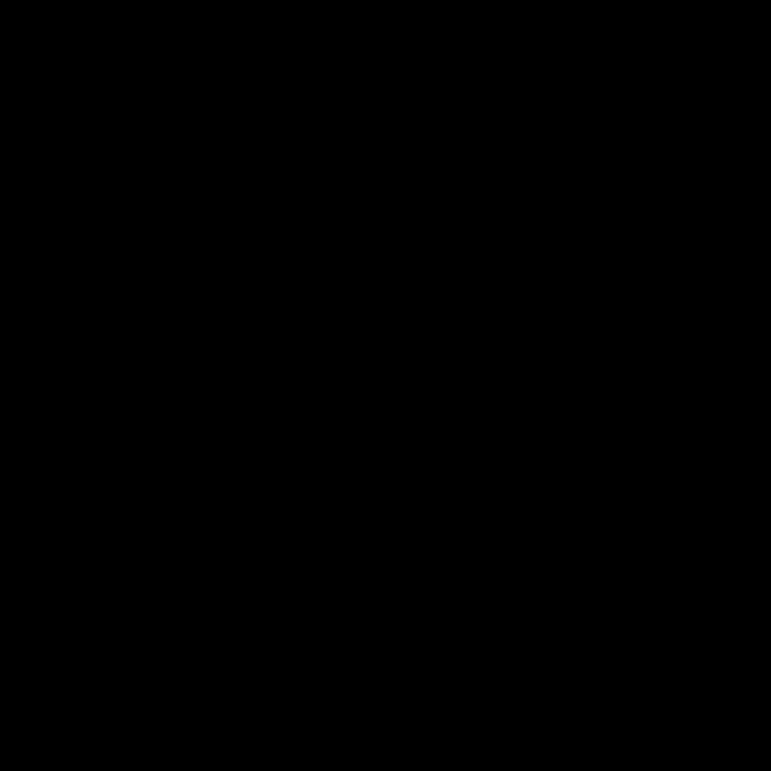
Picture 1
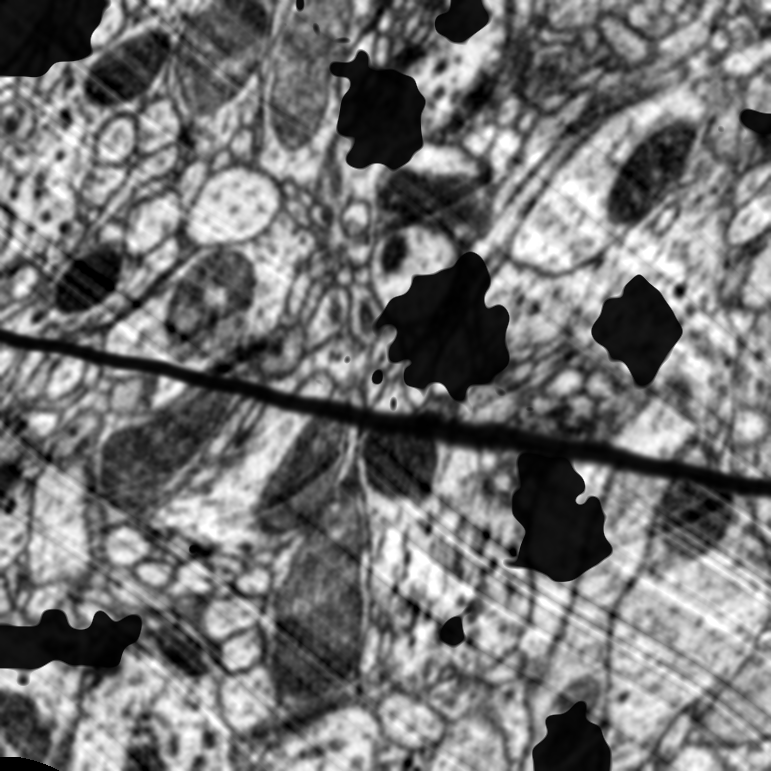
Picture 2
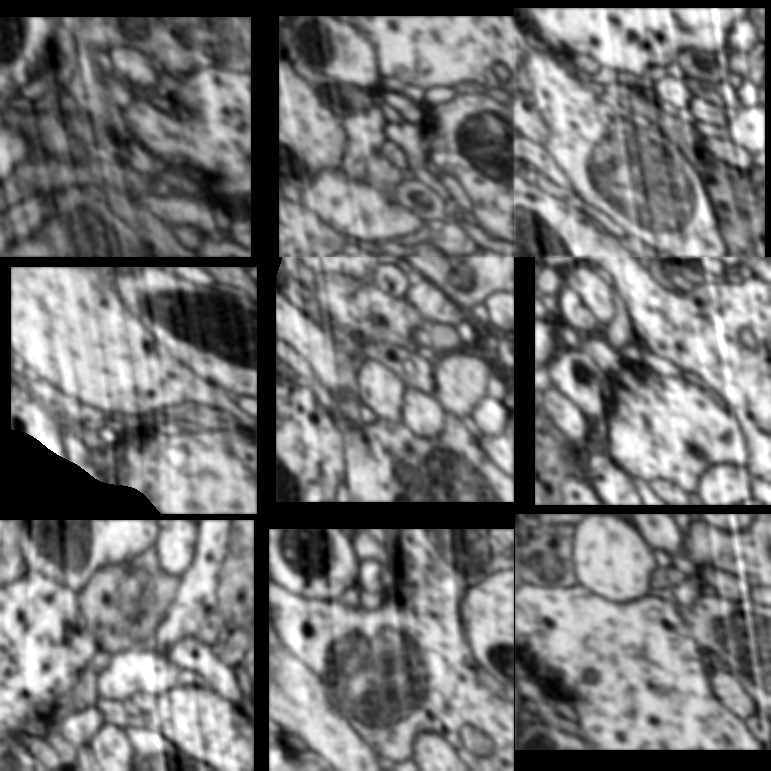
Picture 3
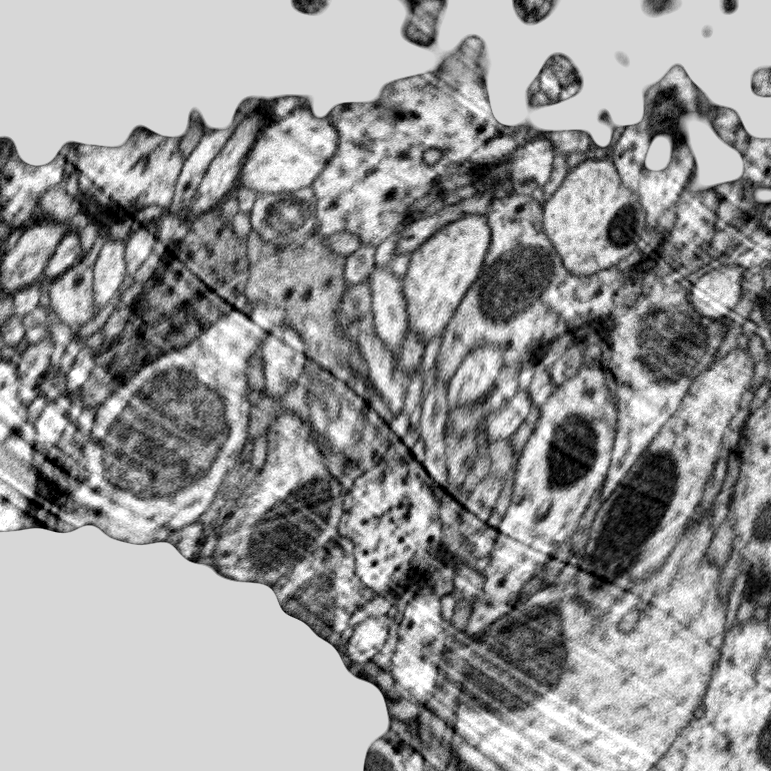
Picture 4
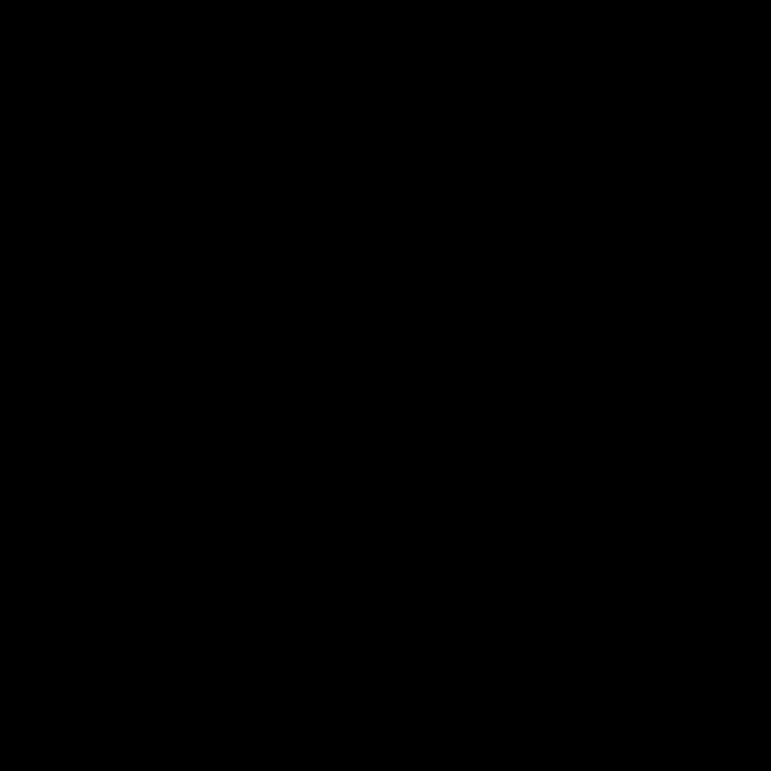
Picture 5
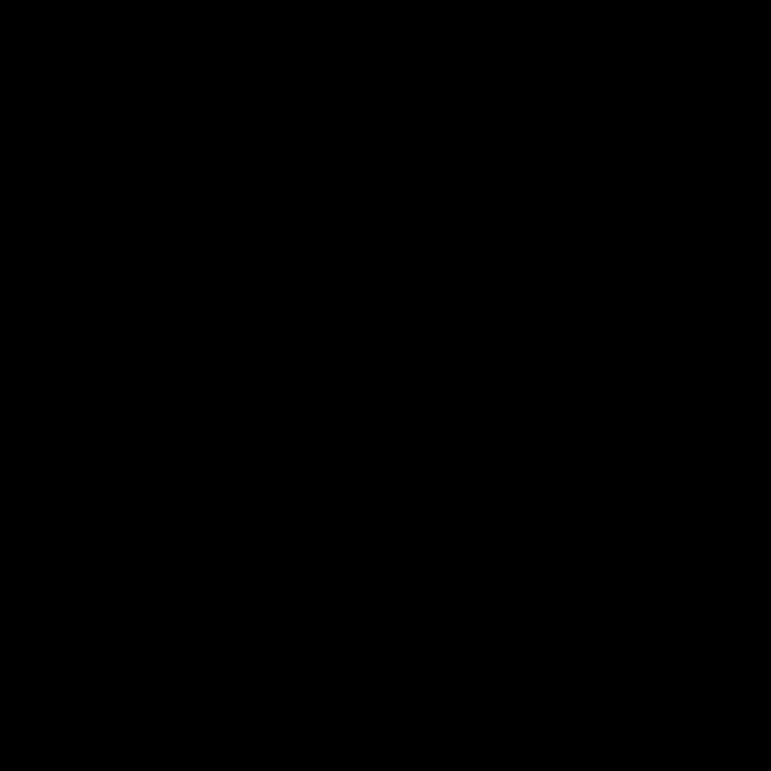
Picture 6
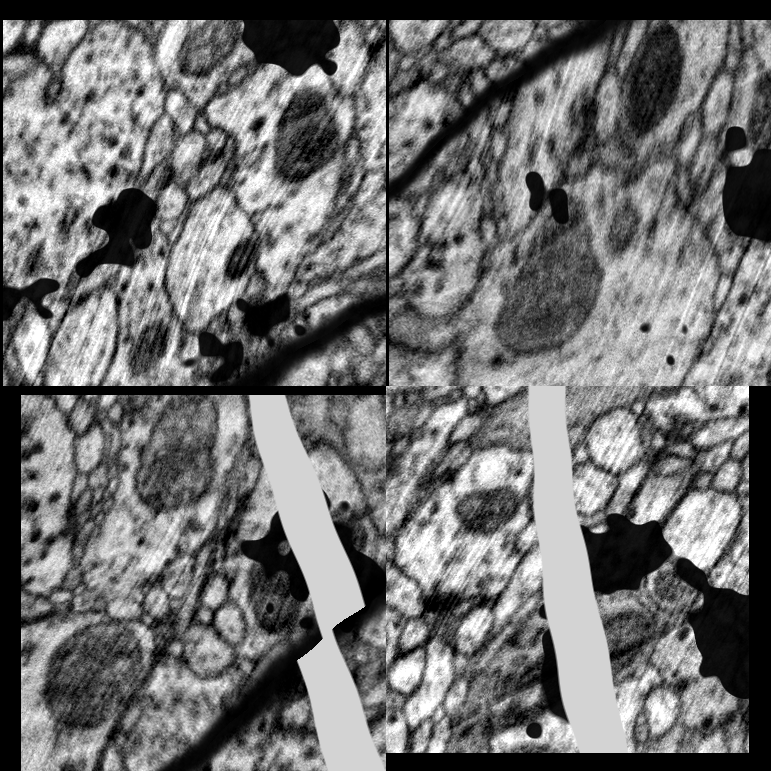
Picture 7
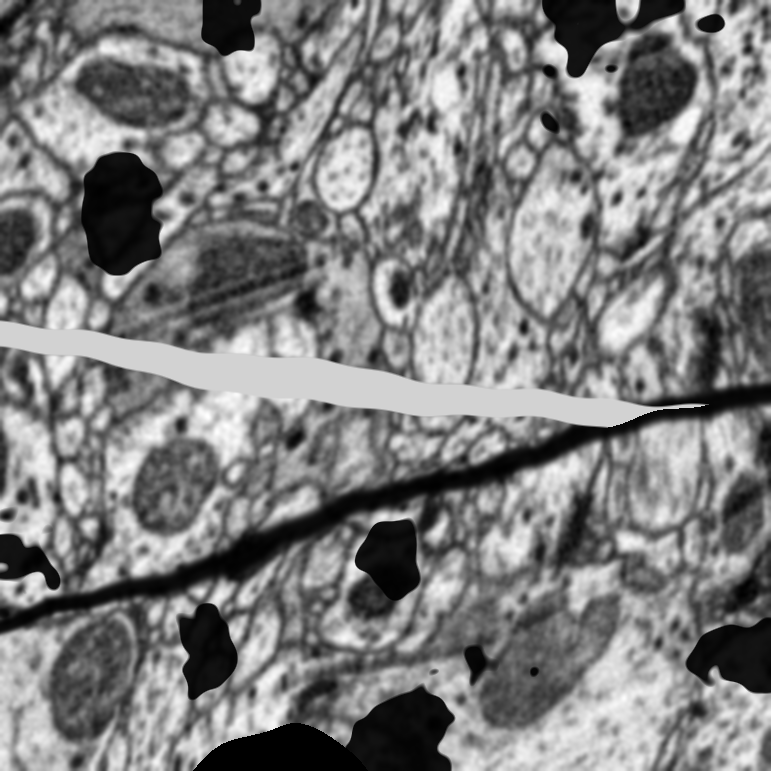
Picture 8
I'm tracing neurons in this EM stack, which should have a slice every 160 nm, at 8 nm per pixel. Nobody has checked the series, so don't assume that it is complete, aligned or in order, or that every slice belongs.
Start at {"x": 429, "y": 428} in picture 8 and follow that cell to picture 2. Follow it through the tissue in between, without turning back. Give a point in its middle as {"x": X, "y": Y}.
{"x": 413, "y": 270}

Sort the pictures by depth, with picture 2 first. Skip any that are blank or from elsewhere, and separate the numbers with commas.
2, 3, 4, 7, 8

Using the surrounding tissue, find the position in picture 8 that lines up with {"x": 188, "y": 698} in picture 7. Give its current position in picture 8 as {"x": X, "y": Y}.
{"x": 170, "y": 663}

